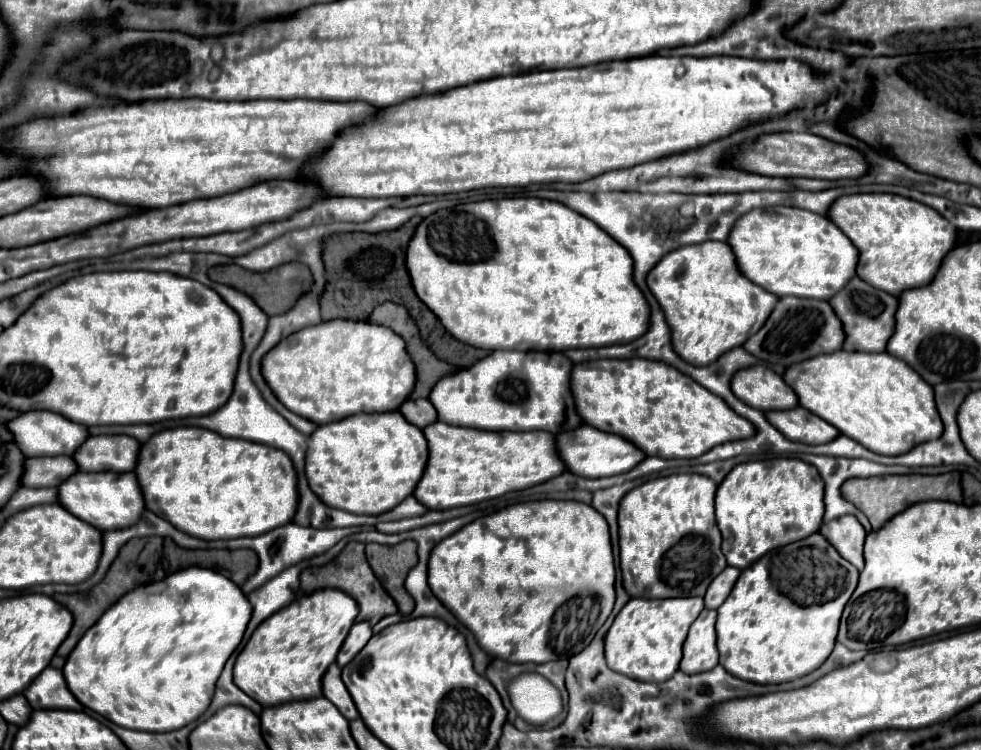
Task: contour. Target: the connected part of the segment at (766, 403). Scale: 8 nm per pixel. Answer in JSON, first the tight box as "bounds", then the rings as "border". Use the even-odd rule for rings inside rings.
{"bounds":[731,365,799,411],"border":[[[753,365],[737,371],[737,375],[731,379],[731,391],[749,407],[761,411],[793,409],[799,405],[797,395],[789,391],[781,375],[765,365]]]}

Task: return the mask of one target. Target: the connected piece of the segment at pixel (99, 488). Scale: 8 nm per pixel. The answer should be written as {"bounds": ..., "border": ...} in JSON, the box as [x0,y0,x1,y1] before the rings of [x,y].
{"bounds":[57,471,145,531],"border":[[[77,471],[73,479],[65,479],[61,487],[57,487],[61,499],[59,505],[65,507],[71,515],[77,515],[81,521],[97,527],[99,531],[111,531],[111,529],[125,529],[137,523],[141,517],[141,511],[145,509],[143,495],[137,483],[137,477],[133,473],[83,473]]]}

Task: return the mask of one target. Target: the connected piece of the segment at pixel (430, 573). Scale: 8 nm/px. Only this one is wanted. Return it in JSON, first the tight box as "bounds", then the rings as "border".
{"bounds":[427,501,615,663],"border":[[[529,501],[529,503],[517,503],[511,505],[499,513],[475,519],[473,523],[465,525],[461,531],[449,535],[449,539],[443,539],[433,549],[433,555],[427,563],[427,579],[433,595],[445,603],[445,607],[457,617],[459,623],[463,623],[475,637],[477,645],[491,657],[509,661],[509,663],[547,663],[557,659],[571,659],[579,651],[585,649],[585,637],[593,639],[593,635],[599,631],[599,627],[605,623],[607,615],[613,609],[615,603],[615,567],[613,567],[613,553],[611,553],[611,539],[609,539],[609,527],[605,523],[605,517],[599,511],[593,511],[591,505],[585,505],[581,501]]]}

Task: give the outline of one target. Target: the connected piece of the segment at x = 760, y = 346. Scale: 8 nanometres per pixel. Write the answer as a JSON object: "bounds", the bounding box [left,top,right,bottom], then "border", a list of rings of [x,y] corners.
{"bounds":[743,297,845,367],"border":[[[779,297],[779,301],[773,307],[773,313],[767,317],[765,325],[759,329],[759,333],[753,333],[743,343],[743,347],[753,357],[757,357],[769,365],[789,367],[793,363],[811,359],[815,355],[833,353],[833,351],[841,349],[843,339],[845,339],[843,327],[837,321],[837,315],[833,313],[833,309],[829,307],[827,301]]]}

